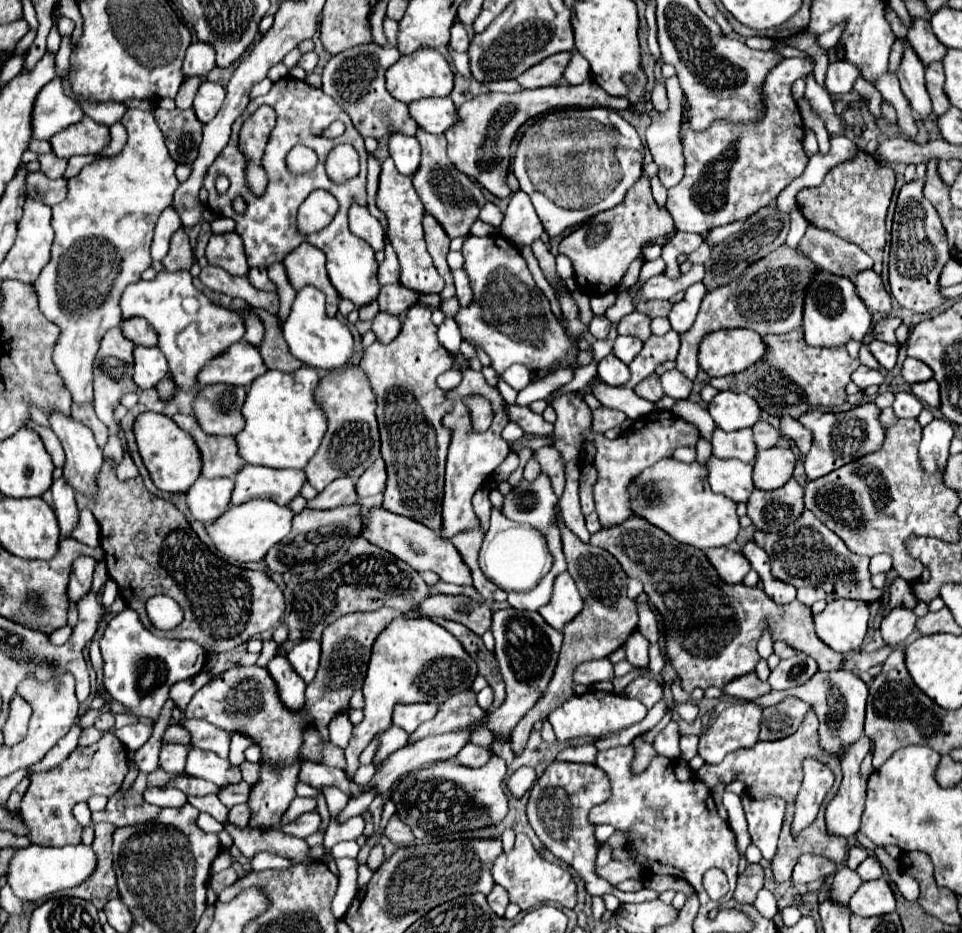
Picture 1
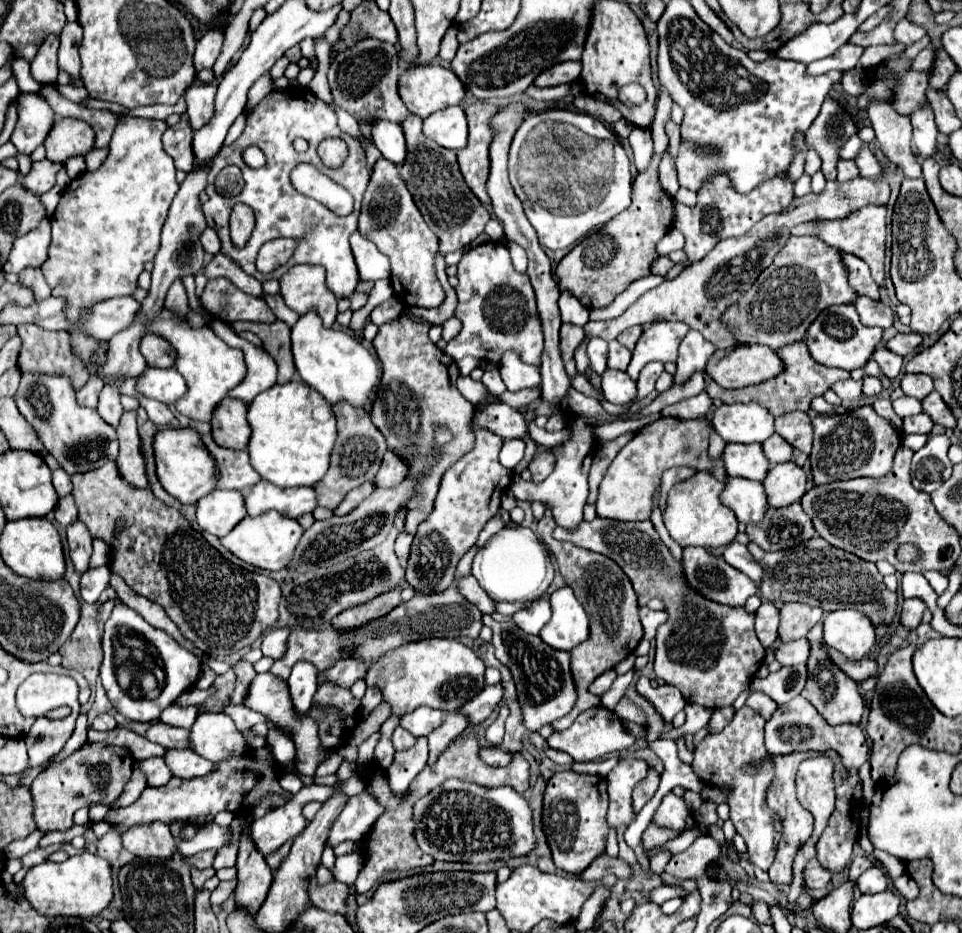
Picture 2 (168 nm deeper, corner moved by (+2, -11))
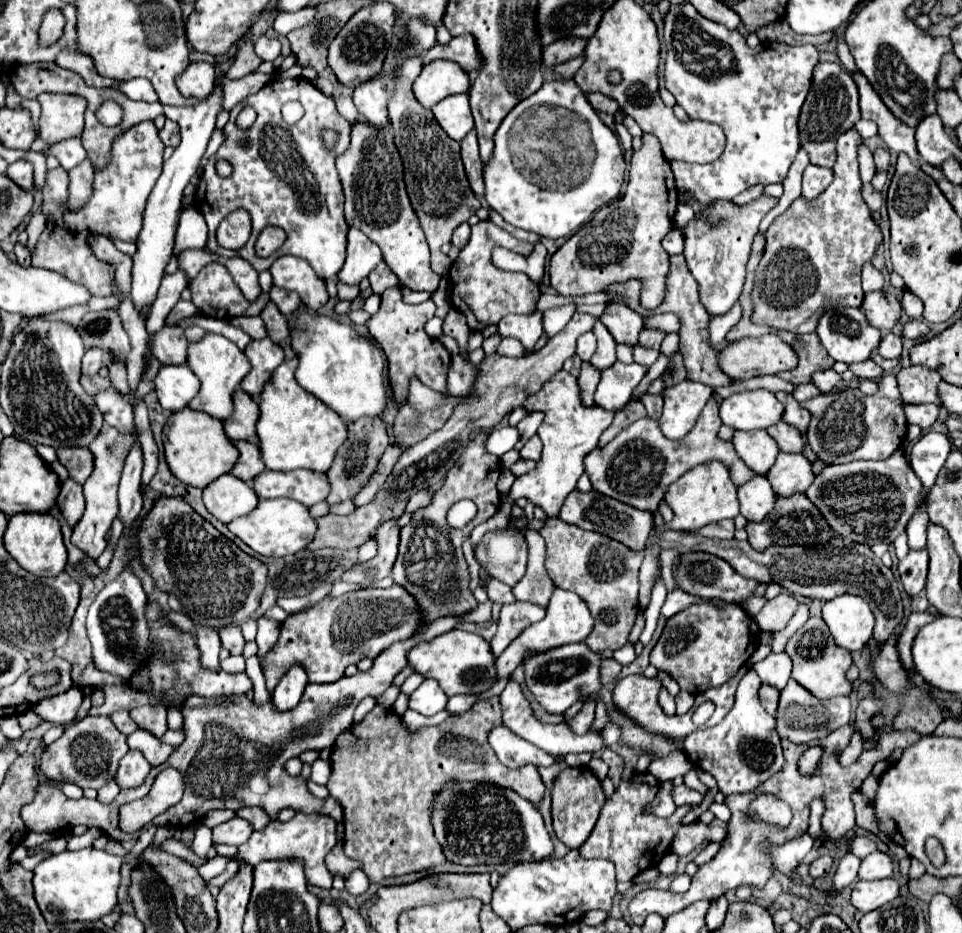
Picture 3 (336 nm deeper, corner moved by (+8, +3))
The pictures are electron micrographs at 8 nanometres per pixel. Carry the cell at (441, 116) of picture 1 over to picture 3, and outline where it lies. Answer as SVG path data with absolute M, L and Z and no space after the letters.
M468 94L448 96L448 98L440 100L432 108L432 112L434 112L438 124L444 128L444 132L456 142L460 142L474 128L474 118L470 112Z

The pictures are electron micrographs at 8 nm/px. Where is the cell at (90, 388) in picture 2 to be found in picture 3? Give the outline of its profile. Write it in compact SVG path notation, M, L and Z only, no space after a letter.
M90 348L82 358L82 374L98 374L102 364L104 364L104 352L100 348Z

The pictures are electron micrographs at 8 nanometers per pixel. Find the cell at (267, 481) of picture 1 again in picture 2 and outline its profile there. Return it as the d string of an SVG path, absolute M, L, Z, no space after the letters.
M260 480L252 486L244 498L248 516L260 516L268 510L276 510L288 518L298 518L300 514L312 512L316 508L314 488L278 488L272 482Z

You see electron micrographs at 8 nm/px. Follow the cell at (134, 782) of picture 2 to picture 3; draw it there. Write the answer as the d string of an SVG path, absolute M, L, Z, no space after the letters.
M110 780L106 786L102 786L102 788L98 790L96 800L100 800L102 804L110 804L110 802L116 798L116 794L118 794L118 792L120 792L118 784L114 784L114 780Z

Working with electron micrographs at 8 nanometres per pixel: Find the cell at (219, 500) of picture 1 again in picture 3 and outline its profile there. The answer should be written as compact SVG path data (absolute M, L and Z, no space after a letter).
M232 474L220 476L212 484L204 488L204 504L206 508L224 524L232 522L238 516L250 514L258 506L260 498L254 488Z

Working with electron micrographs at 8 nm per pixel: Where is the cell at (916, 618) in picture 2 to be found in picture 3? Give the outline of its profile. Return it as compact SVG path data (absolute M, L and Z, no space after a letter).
M928 548L910 550L906 558L898 562L898 572L908 596L918 596L920 590L926 586L928 574Z

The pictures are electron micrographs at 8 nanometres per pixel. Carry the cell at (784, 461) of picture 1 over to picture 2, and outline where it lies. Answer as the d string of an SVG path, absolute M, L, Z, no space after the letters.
M782 462L768 470L762 484L768 496L768 504L772 508L784 508L804 496L806 474L794 462Z

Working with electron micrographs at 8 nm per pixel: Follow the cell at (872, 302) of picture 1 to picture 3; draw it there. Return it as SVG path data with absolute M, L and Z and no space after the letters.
M886 292L866 294L862 310L864 310L868 322L874 328L884 330L884 332L890 332L898 324L900 316L902 316L900 302L892 294L886 294Z

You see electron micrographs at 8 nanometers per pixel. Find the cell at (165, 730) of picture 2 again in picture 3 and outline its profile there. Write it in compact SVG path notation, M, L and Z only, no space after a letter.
M136 706L130 710L130 718L138 724L138 728L154 734L154 736L162 736L168 726L166 726L166 708L164 706Z

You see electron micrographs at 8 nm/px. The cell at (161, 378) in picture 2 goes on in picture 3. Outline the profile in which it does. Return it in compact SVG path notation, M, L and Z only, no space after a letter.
M186 364L162 366L156 376L156 394L164 410L180 412L182 408L188 408L198 390L200 380Z

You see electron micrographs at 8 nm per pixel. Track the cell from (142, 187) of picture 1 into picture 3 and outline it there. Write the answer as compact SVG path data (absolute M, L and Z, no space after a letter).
M148 120L130 128L126 134L120 136L118 142L114 142L112 162L106 166L106 170L96 172L94 196L80 210L70 210L66 204L69 189L68 172L62 166L48 170L42 194L46 200L58 204L58 208L50 208L48 214L54 218L56 226L54 232L46 234L36 244L32 266L64 274L68 280L74 280L76 284L88 288L92 296L110 296L112 294L110 282L114 278L114 268L92 254L88 238L94 232L98 232L104 236L114 236L118 240L136 242L138 232L142 228L142 214L146 200L158 176L162 174L162 152L164 152L164 142L160 140L154 122Z

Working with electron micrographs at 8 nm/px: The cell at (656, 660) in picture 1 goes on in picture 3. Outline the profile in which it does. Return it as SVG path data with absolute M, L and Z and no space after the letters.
M626 644L622 650L616 650L616 652L612 654L612 658L614 658L616 662L620 662L622 666L632 664L634 658L636 658L636 654L634 654L634 646L632 646L632 644Z

